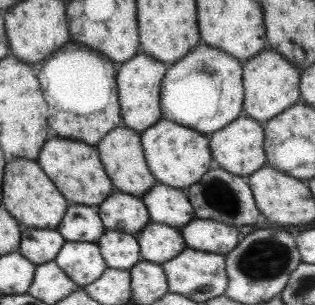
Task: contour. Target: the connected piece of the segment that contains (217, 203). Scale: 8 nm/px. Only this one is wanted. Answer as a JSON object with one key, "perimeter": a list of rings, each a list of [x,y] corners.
{"perimeter":[[[213,165],[199,178],[198,183],[193,183],[184,192],[190,207],[193,209],[194,218],[238,227],[253,225],[260,213],[251,199],[252,192],[249,191],[247,185],[245,177],[230,174]]]}

